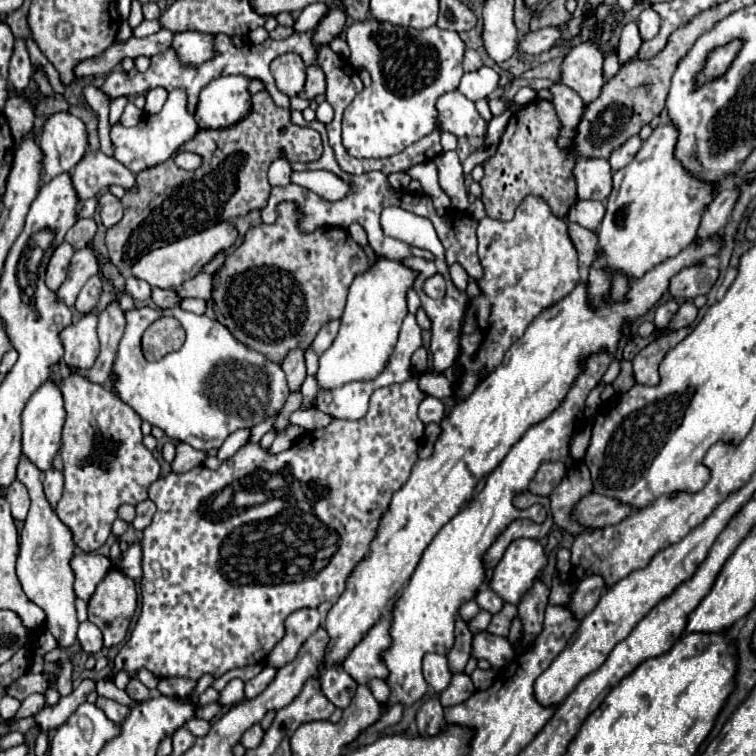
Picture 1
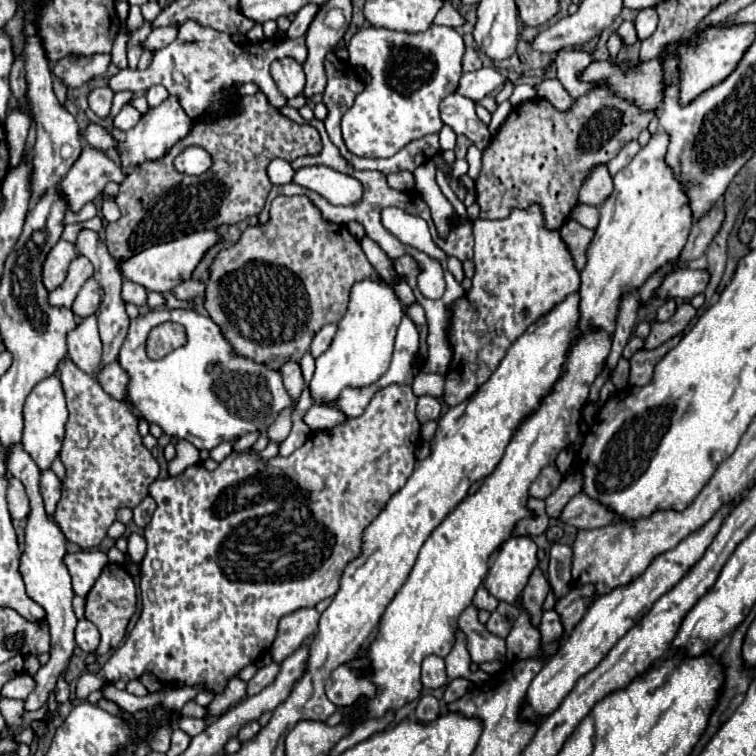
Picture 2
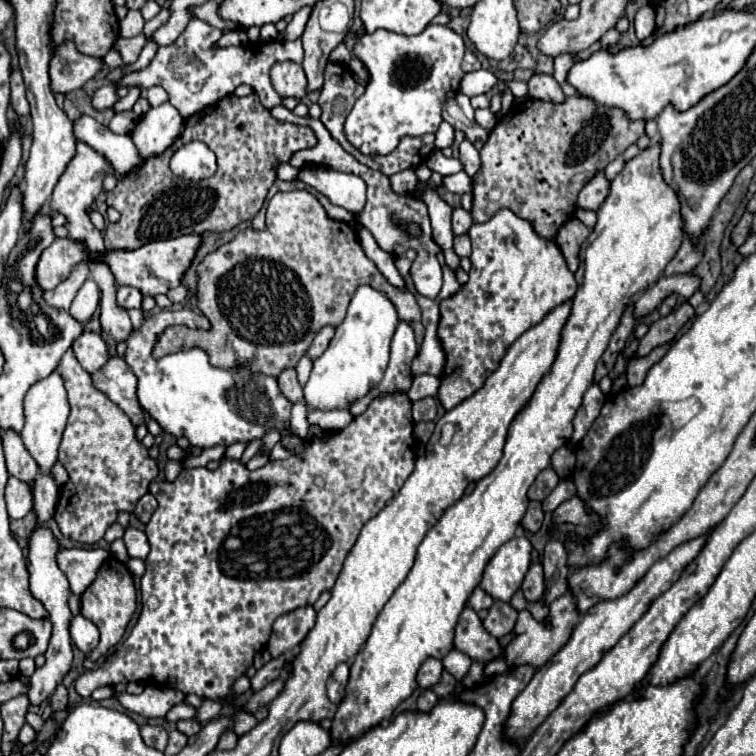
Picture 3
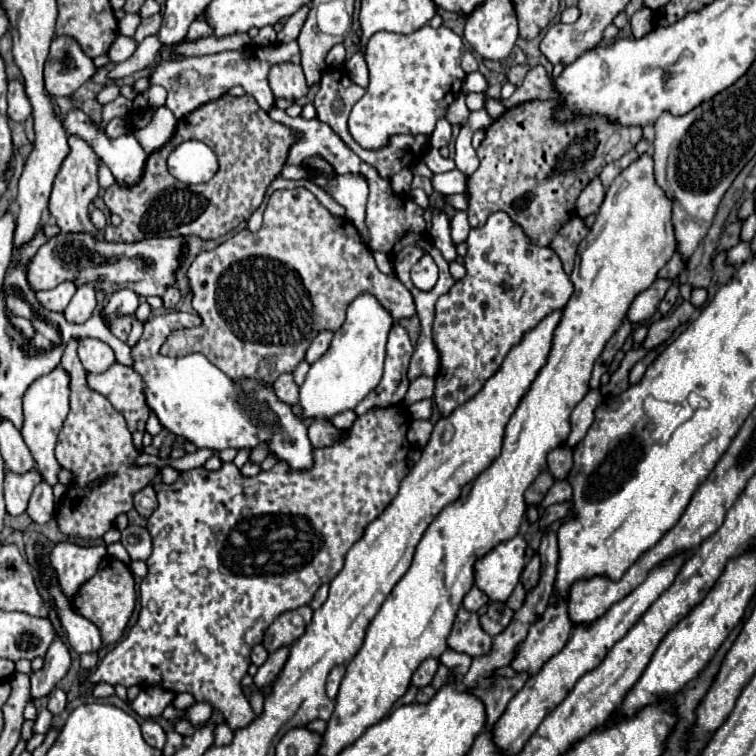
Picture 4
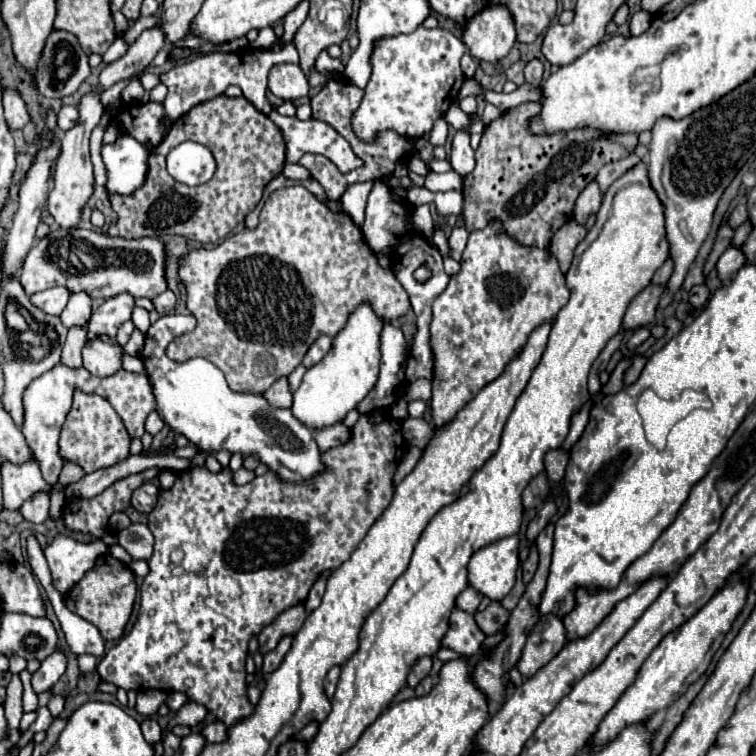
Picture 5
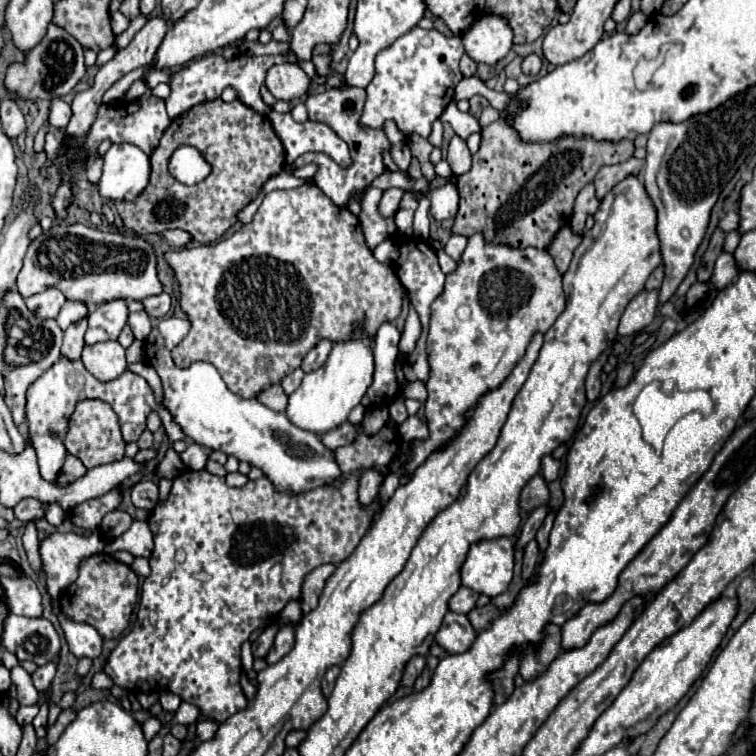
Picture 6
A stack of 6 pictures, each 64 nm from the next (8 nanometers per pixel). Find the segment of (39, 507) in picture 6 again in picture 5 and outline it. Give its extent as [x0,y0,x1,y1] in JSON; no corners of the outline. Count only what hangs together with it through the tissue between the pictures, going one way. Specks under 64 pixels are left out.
[20,492,50,524]

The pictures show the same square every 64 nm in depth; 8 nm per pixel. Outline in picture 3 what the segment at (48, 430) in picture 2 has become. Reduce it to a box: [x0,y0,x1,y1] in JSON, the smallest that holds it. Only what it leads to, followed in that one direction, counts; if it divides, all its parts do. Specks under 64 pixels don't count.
[22,372,68,472]

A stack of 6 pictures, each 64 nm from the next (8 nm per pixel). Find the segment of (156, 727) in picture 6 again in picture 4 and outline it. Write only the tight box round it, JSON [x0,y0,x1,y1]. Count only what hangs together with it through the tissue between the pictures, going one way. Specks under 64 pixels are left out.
[142,720,166,750]

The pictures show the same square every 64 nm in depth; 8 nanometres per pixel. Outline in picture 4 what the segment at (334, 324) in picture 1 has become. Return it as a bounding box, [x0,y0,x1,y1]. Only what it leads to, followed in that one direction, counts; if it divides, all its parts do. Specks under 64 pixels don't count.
[306,330,332,364]

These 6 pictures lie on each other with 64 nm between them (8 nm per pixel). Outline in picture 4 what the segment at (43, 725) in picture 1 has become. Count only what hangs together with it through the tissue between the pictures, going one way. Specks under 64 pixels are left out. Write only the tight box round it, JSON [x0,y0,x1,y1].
[80,406,410,730]

